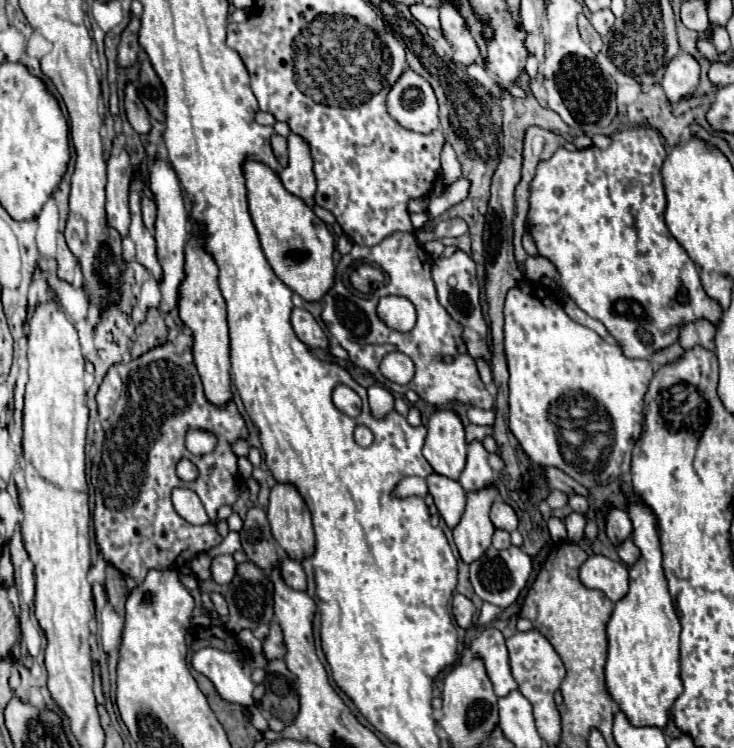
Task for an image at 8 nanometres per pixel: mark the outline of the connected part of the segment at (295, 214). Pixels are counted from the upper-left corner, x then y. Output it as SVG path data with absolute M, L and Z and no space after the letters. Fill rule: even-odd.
M260 162L244 164L248 208L258 230L260 244L274 274L306 302L318 302L332 288L334 278L334 238L326 224L280 182L278 174Z

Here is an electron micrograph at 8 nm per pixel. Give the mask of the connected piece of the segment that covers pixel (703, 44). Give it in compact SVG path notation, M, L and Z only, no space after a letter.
M700 38L700 40L698 40L698 50L700 50L700 54L702 54L704 58L708 58L710 62L718 60L716 48L714 48L714 44L712 44L710 40L706 40L706 38Z

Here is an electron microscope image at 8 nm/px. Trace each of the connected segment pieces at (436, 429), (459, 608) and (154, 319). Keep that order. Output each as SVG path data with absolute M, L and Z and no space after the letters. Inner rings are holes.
M436 410L428 418L424 458L434 472L458 480L466 464L466 432L454 410Z
M454 594L452 606L454 606L452 614L454 614L458 626L462 626L462 628L470 628L470 626L472 626L472 616L474 616L474 604L472 604L466 596L462 596L462 594Z
M150 308L148 310L146 320L140 326L136 326L136 334L138 336L136 336L134 346L132 346L132 358L138 358L144 352L152 350L154 346L160 346L160 344L166 342L168 328L166 328L164 318L162 318L158 308Z

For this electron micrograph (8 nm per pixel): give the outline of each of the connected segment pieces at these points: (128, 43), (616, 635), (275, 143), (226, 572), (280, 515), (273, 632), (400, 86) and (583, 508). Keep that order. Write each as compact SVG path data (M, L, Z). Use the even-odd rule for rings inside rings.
M132 14L128 26L124 28L120 44L118 44L118 66L128 68L136 62L136 56L138 56L138 50L140 50L138 32L140 32L140 18Z
M622 482L622 494L628 500L626 508L634 526L632 540L640 548L640 558L630 566L630 590L614 604L614 612L606 628L606 688L634 726L664 728L674 700L684 690L680 680L680 620L672 606L662 570L656 514L652 514L652 510L648 510L636 494L632 494L630 482Z
M272 134L272 150L274 150L274 156L278 158L280 166L284 168L288 164L288 146L286 146L286 138L280 136L280 134Z
M224 554L224 556L216 556L212 560L212 578L214 582L218 584L228 584L232 582L234 574L236 574L236 560L230 556L230 554Z
M276 484L270 494L268 522L272 536L290 558L302 560L314 552L314 530L310 510L292 484Z
M276 620L270 622L270 632L268 632L268 638L264 640L262 654L264 654L266 660L284 658L284 654L286 654L286 646L284 646L284 640L282 640L282 630L280 630Z
M404 70L388 92L388 112L406 130L428 134L440 126L438 102L426 78L414 70Z
M568 494L568 506L574 510L574 512L588 512L588 502L584 496L580 494Z

